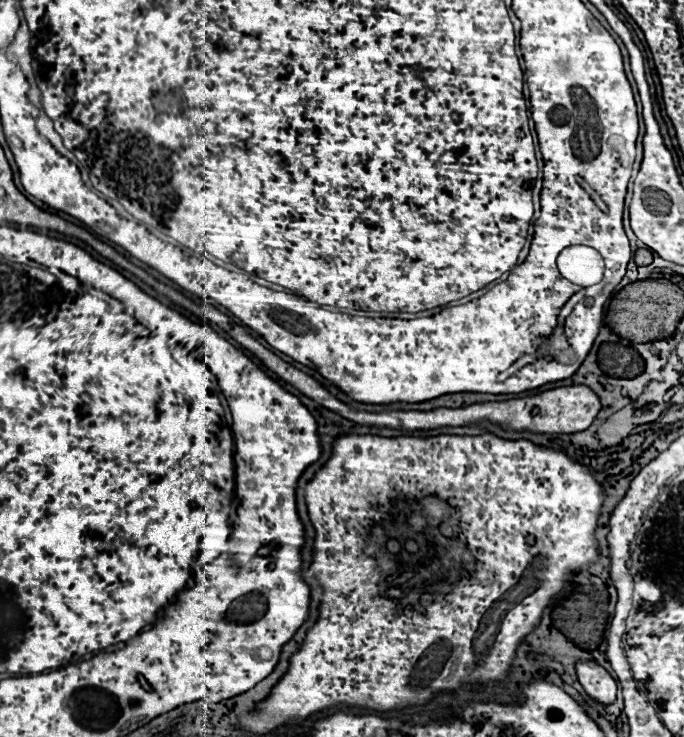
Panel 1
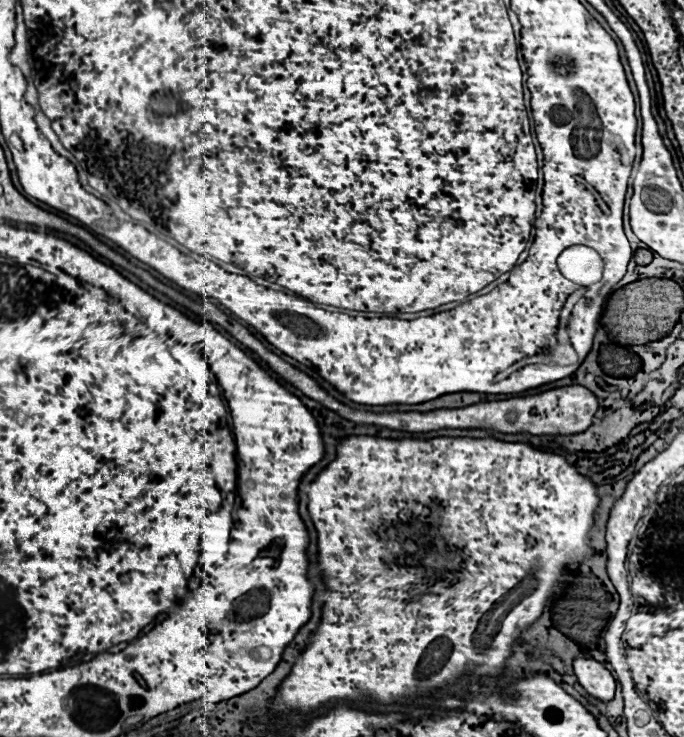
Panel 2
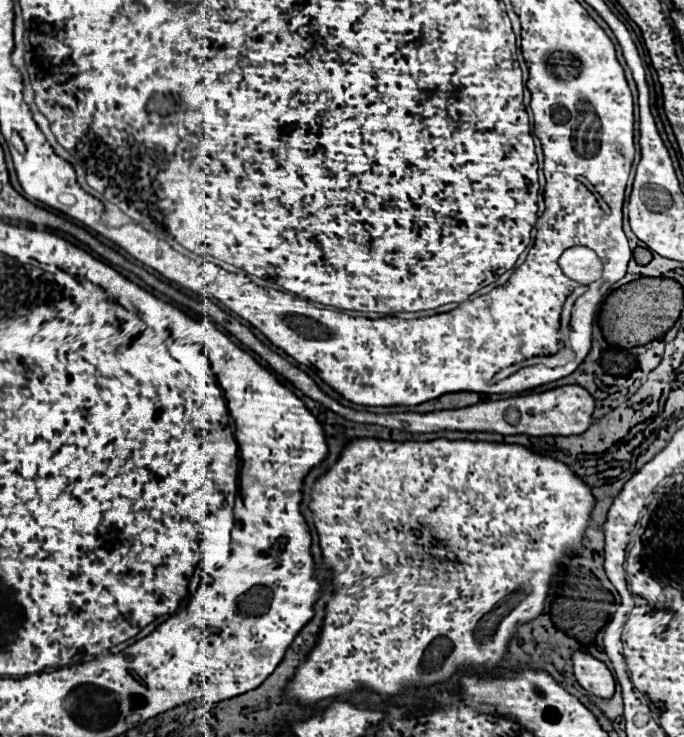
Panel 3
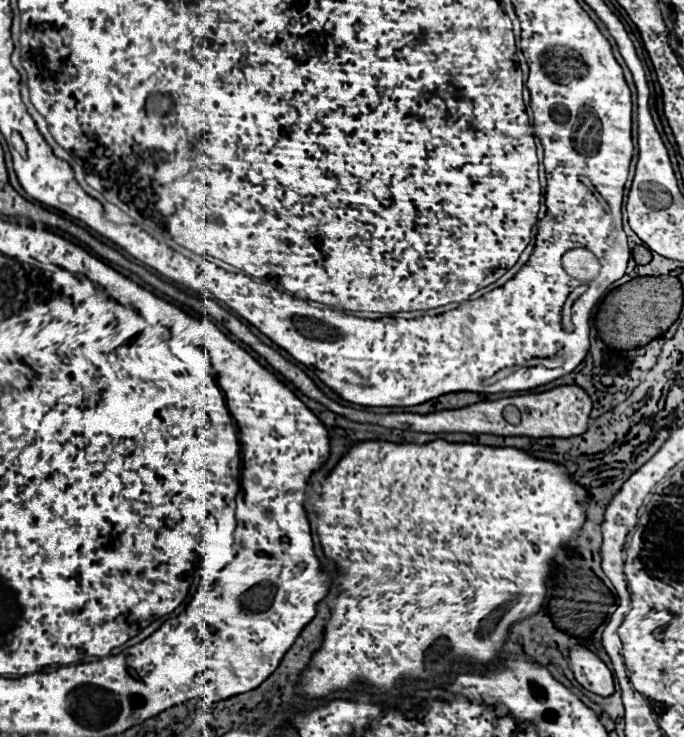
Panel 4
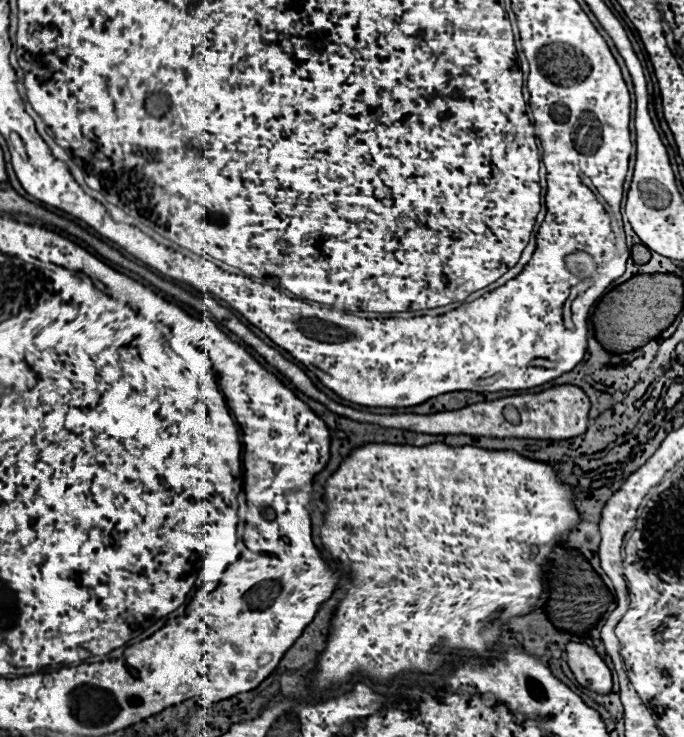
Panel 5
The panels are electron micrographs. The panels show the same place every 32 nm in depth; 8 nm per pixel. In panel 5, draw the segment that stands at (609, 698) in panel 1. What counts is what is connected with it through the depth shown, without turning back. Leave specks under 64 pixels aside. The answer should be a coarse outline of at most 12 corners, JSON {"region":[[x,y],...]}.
{"region":[[584,642],[566,644],[576,680],[598,694],[612,690],[612,674]]}

